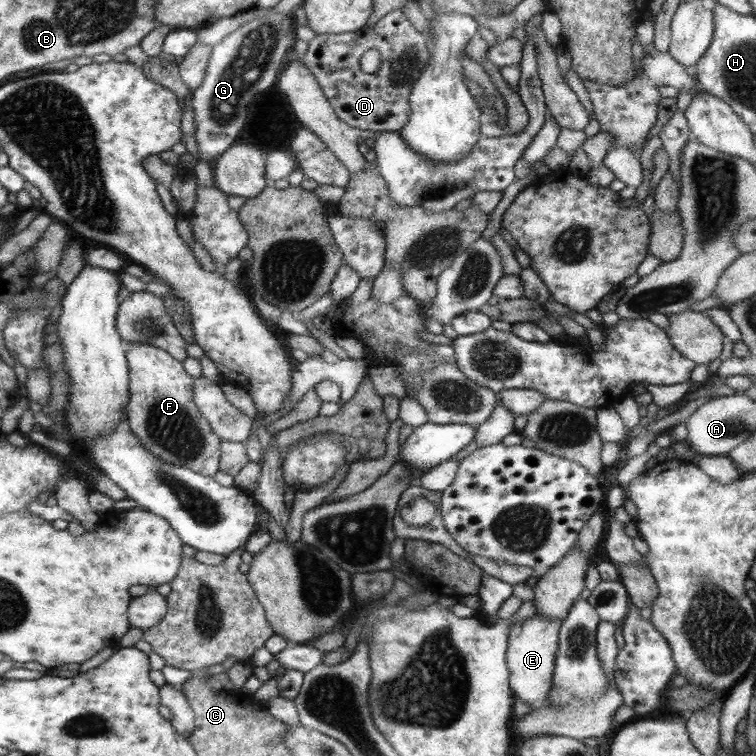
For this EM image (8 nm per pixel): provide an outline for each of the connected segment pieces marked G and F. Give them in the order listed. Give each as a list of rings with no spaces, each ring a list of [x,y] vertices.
[[[267,10],[265,15],[253,17],[251,21],[240,25],[223,37],[218,44],[211,47],[202,84],[192,91],[191,108],[195,121],[195,132],[192,136],[195,136],[195,142],[197,142],[196,160],[205,160],[212,165],[217,157],[235,143],[235,136],[243,128],[245,118],[247,118],[247,104],[251,102],[251,98],[257,92],[261,92],[269,86],[275,86],[283,64],[285,64],[285,54],[288,53],[291,46],[293,46],[293,20],[291,20],[291,16]]]
[[[127,343],[129,372],[129,398],[123,404],[125,422],[132,431],[133,436],[141,442],[145,450],[149,450],[153,456],[161,458],[163,462],[169,462],[173,466],[183,466],[189,470],[197,471],[205,476],[212,477],[217,472],[217,460],[219,460],[219,437],[213,434],[207,420],[199,414],[197,406],[193,404],[193,381],[182,367],[182,361],[175,359],[168,351],[161,350],[157,346],[149,344]]]

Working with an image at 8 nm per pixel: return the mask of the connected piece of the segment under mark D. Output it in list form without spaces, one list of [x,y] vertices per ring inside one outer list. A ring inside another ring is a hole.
[[[399,9],[392,10],[381,17],[372,28],[361,29],[353,34],[314,34],[308,41],[307,51],[303,56],[303,65],[315,78],[319,89],[323,92],[328,104],[332,107],[335,117],[344,124],[360,130],[373,132],[399,132],[408,122],[409,94],[419,74],[428,62],[427,37],[421,38],[416,27]],[[374,48],[379,52],[380,65],[374,74],[365,74],[359,70],[359,62],[363,52]]]

